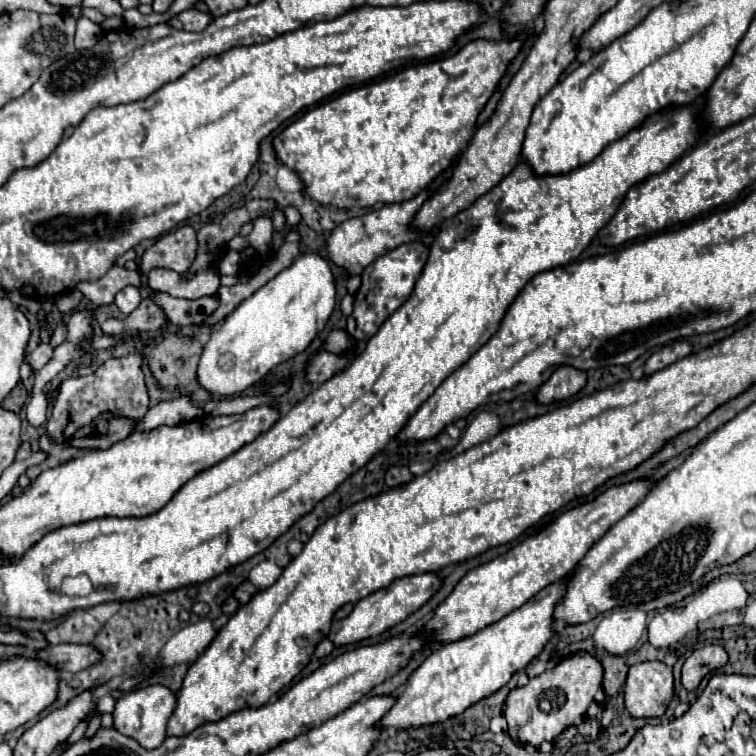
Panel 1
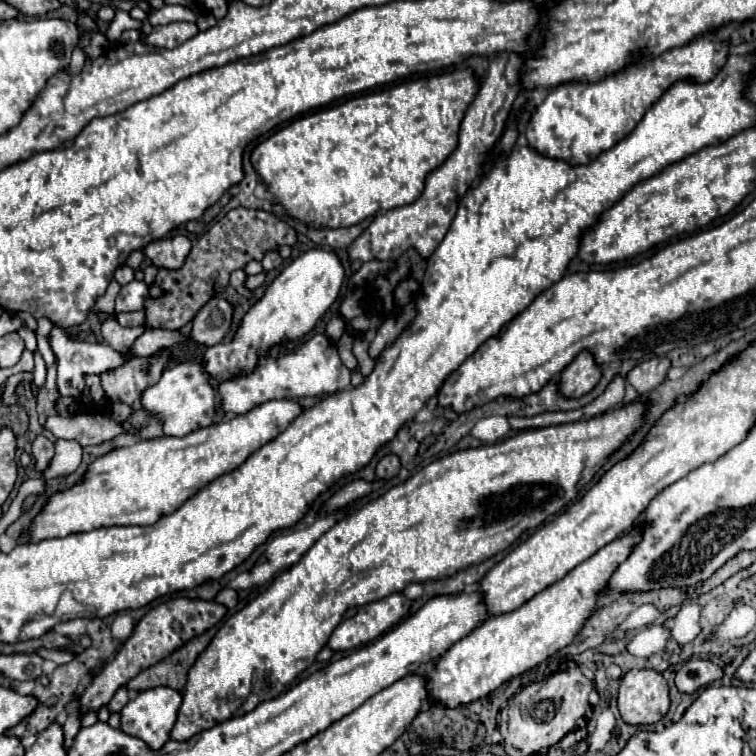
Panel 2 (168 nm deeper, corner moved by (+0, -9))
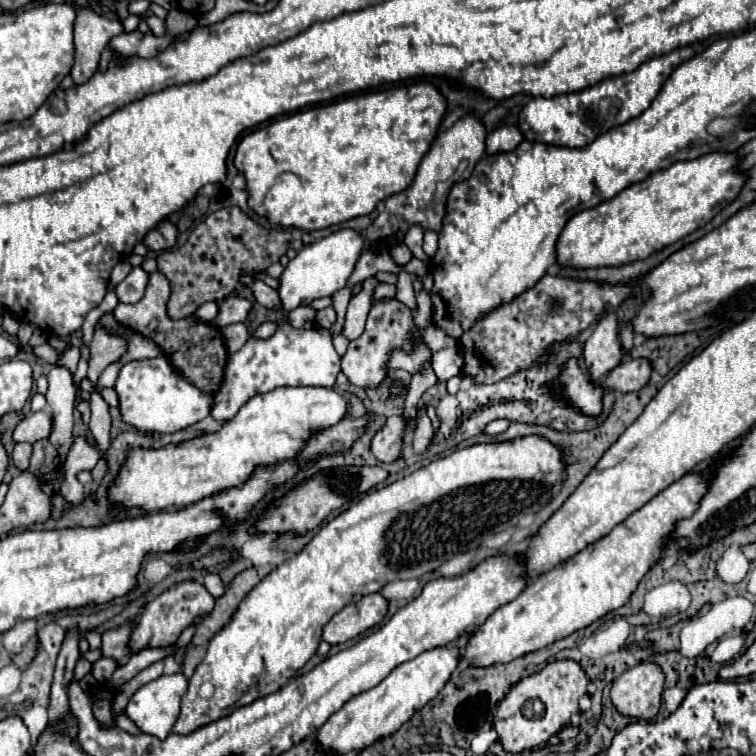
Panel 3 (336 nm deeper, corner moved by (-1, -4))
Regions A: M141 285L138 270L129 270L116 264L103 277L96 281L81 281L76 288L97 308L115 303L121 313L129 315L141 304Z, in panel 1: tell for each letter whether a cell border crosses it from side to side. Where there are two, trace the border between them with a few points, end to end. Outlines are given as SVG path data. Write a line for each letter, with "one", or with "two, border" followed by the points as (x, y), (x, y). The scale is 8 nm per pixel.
A: two, border (138, 288), (130, 284), (126, 285), (114, 297), (114, 302)

